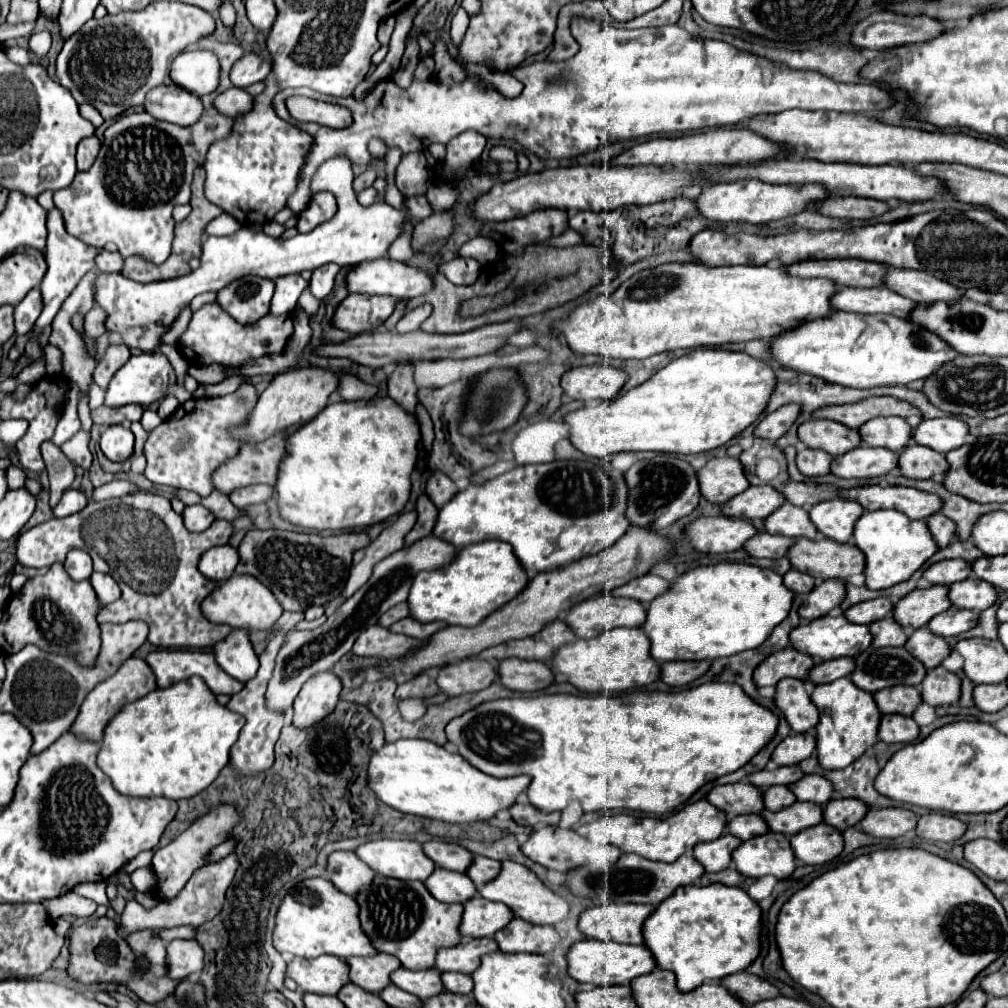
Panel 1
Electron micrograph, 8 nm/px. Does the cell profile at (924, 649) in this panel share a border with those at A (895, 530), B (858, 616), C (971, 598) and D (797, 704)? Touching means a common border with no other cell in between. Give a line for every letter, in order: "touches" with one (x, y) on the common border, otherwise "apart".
A: apart
B: apart
C: apart
D: apart

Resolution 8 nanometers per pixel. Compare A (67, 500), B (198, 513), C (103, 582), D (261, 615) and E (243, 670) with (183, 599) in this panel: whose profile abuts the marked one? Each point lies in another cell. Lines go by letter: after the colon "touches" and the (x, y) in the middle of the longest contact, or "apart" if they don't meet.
A: touches (72, 513)
B: touches (192, 531)
C: touches (119, 587)
D: touches (206, 617)
E: touches (224, 639)

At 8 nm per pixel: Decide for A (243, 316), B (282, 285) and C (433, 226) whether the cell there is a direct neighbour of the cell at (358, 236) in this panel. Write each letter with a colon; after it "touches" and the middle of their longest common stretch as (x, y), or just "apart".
A: touches (245, 276)
B: touches (285, 274)
C: touches (425, 218)

